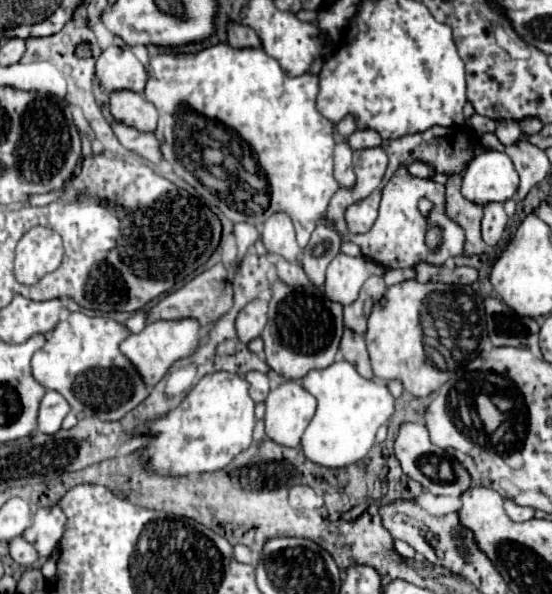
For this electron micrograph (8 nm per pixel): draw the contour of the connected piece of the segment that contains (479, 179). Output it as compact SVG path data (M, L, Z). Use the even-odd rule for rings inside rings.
M481 151L475 155L475 159L467 165L463 173L463 187L461 193L465 199L477 203L477 205L487 205L491 201L505 203L517 193L519 187L519 175L511 163L511 159L505 153L499 151Z

